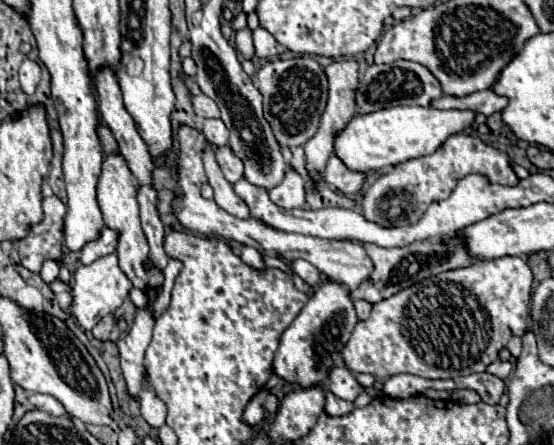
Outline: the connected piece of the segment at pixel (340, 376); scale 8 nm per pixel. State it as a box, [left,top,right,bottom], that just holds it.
[329,367,365,401]

